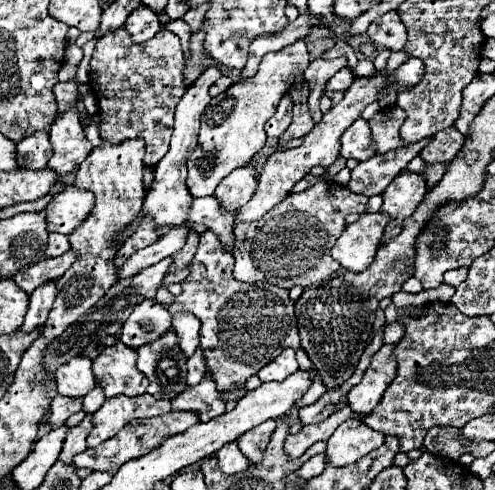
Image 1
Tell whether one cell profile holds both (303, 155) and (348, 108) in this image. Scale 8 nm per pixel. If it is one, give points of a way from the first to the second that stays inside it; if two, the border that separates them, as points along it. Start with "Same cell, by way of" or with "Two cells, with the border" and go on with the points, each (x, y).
Same cell, by way of (326, 135)

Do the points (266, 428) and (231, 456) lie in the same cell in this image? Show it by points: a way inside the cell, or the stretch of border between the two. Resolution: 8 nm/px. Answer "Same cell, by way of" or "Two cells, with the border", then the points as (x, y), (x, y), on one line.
Two cells, with the border (237, 441), (239, 449), (242, 451), (242, 454), (244, 454), (244, 456), (248, 458), (248, 460), (251, 462), (251, 465)

